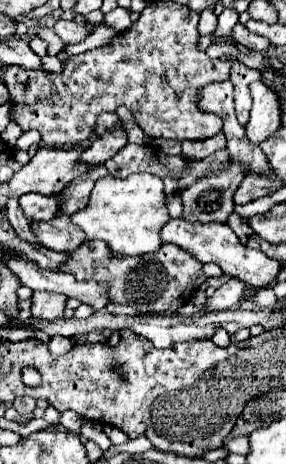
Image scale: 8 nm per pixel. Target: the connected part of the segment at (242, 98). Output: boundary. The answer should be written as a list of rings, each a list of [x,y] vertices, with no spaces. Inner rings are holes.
[[[228,57],[232,63],[232,73],[230,81],[234,83],[234,101],[236,101],[236,117],[240,125],[248,123],[250,115],[250,105],[252,105],[252,95],[250,95],[250,83],[260,79],[260,71],[248,69],[242,63],[238,63],[234,57]]]

